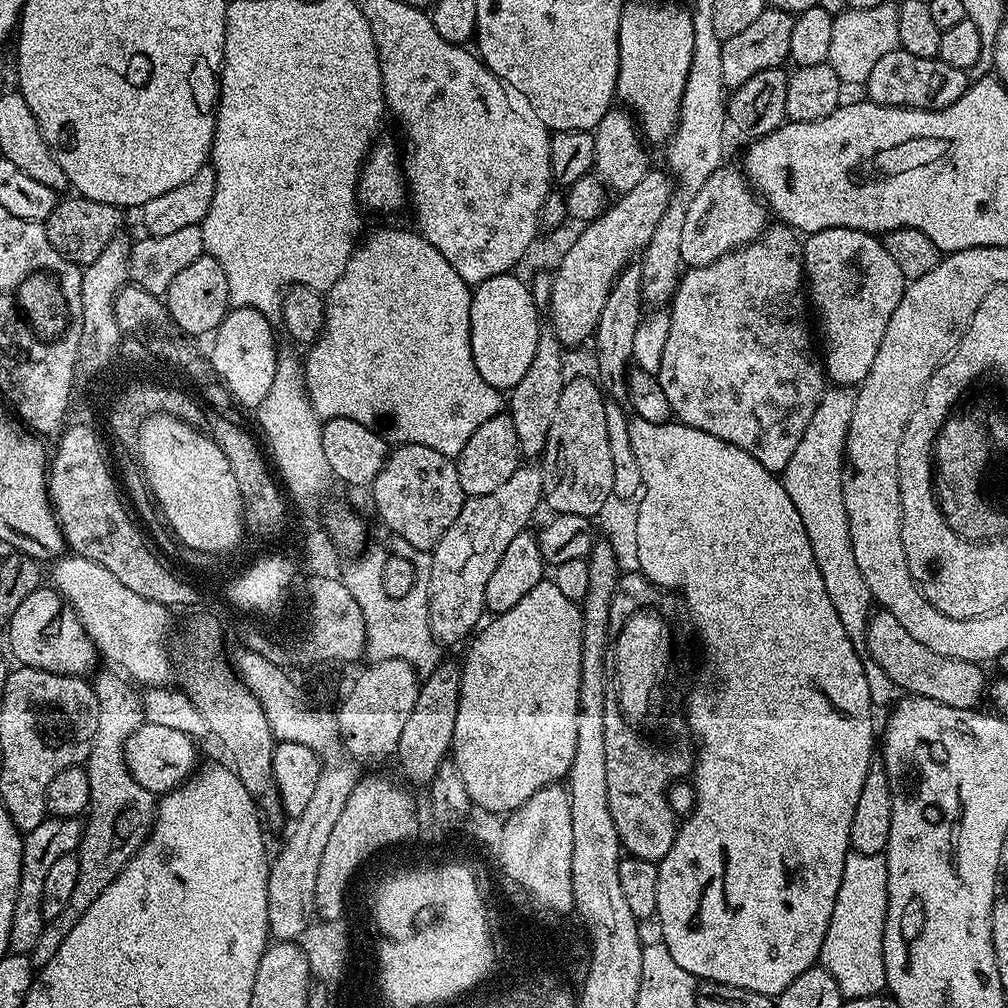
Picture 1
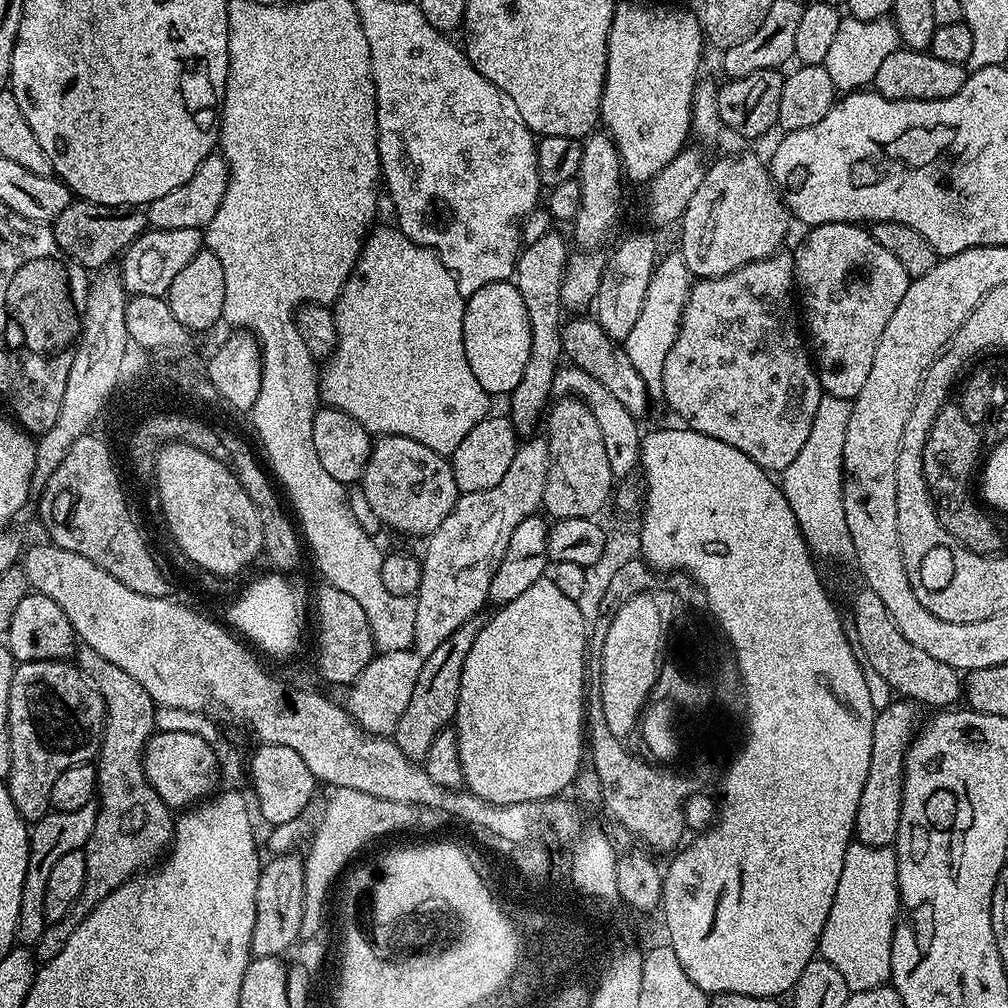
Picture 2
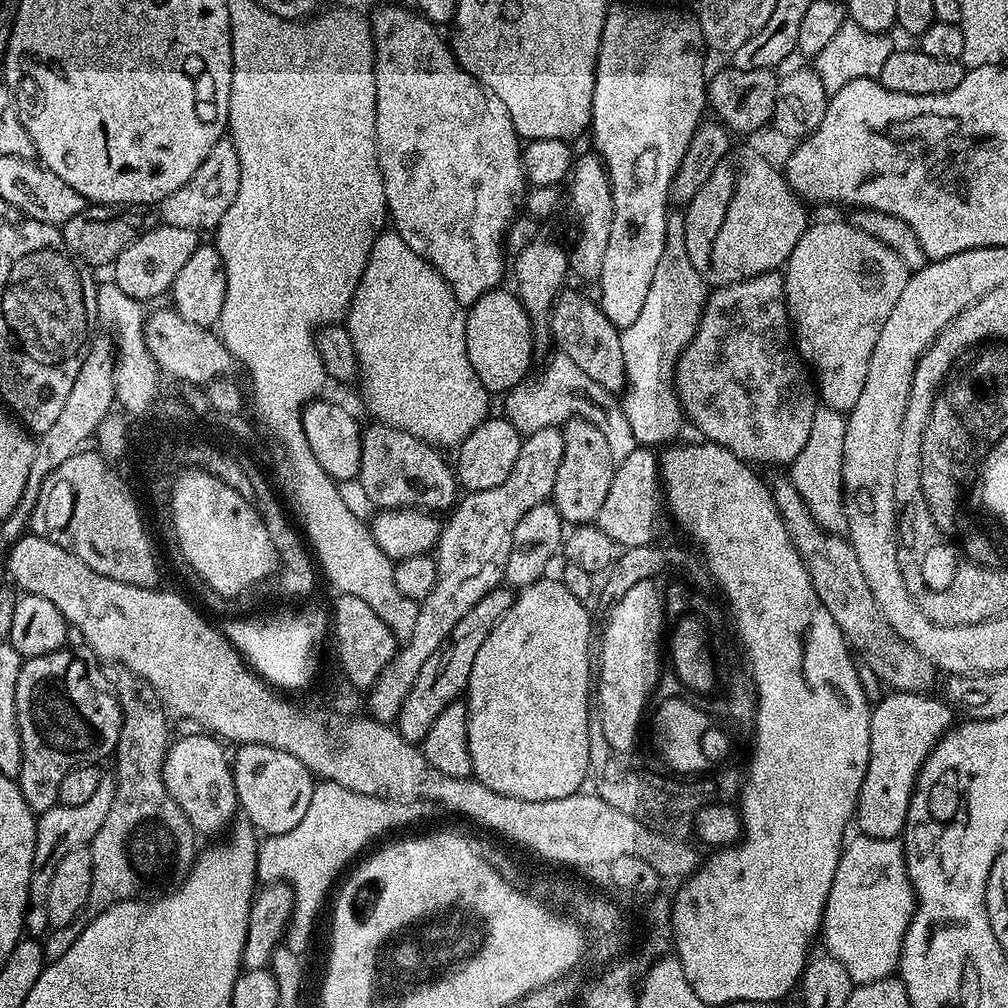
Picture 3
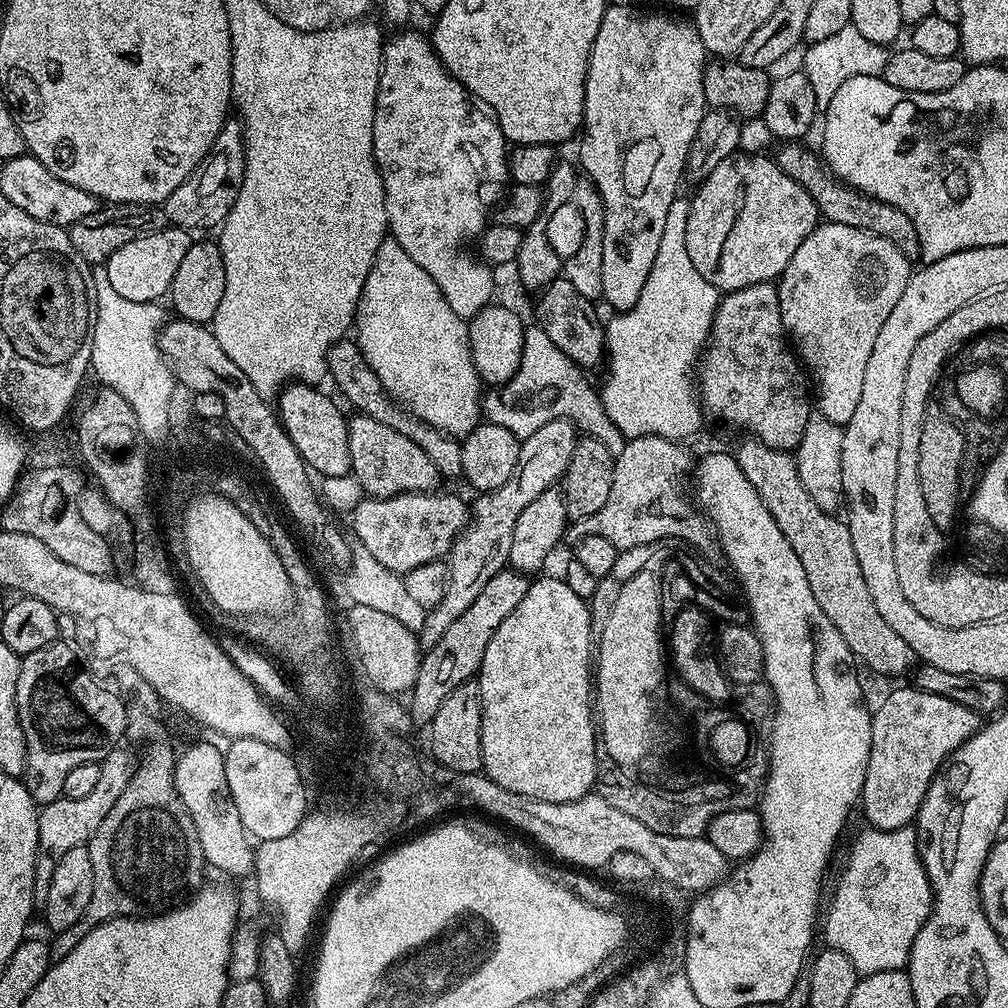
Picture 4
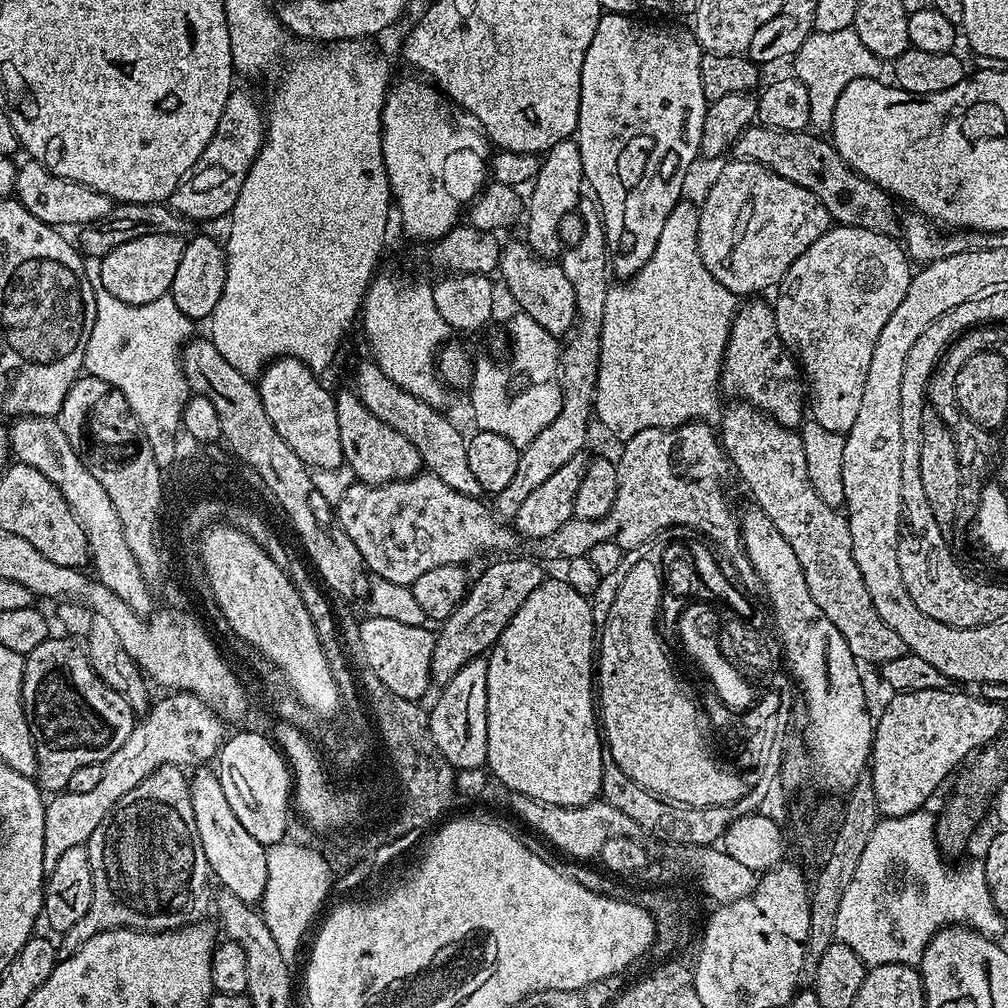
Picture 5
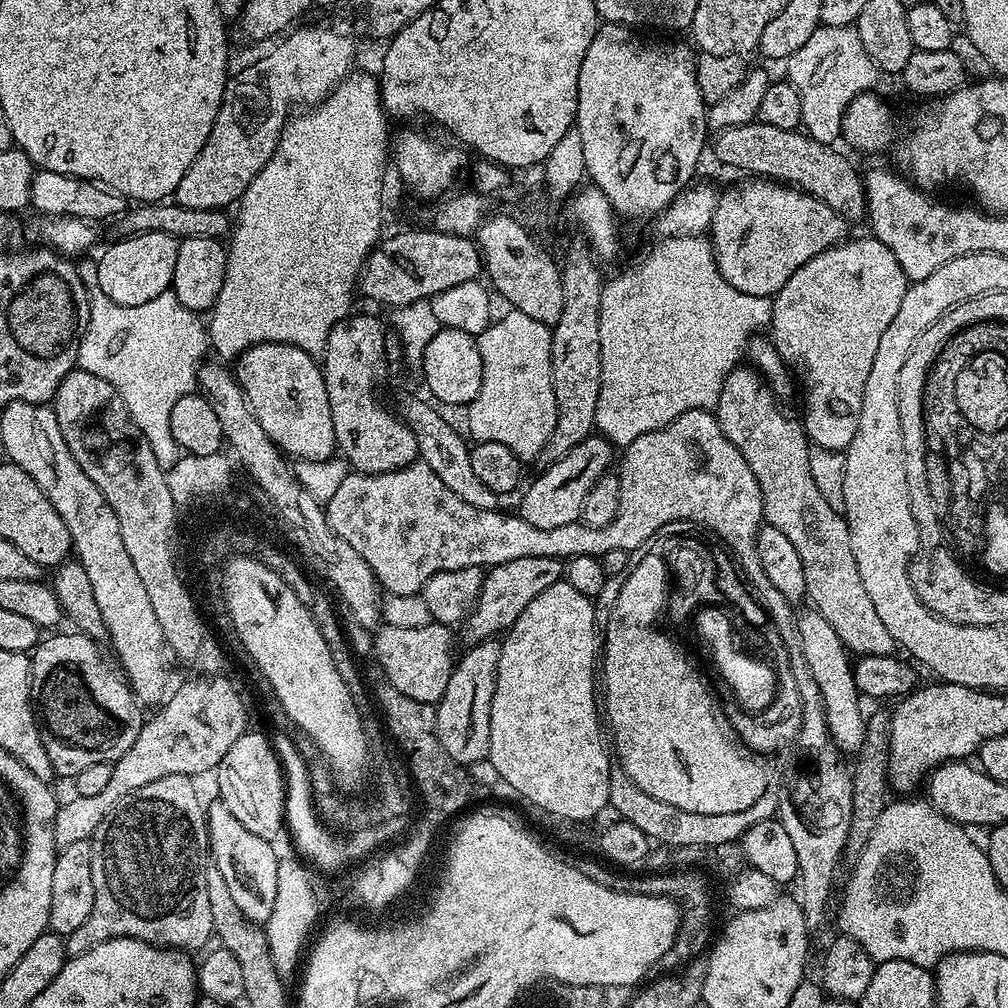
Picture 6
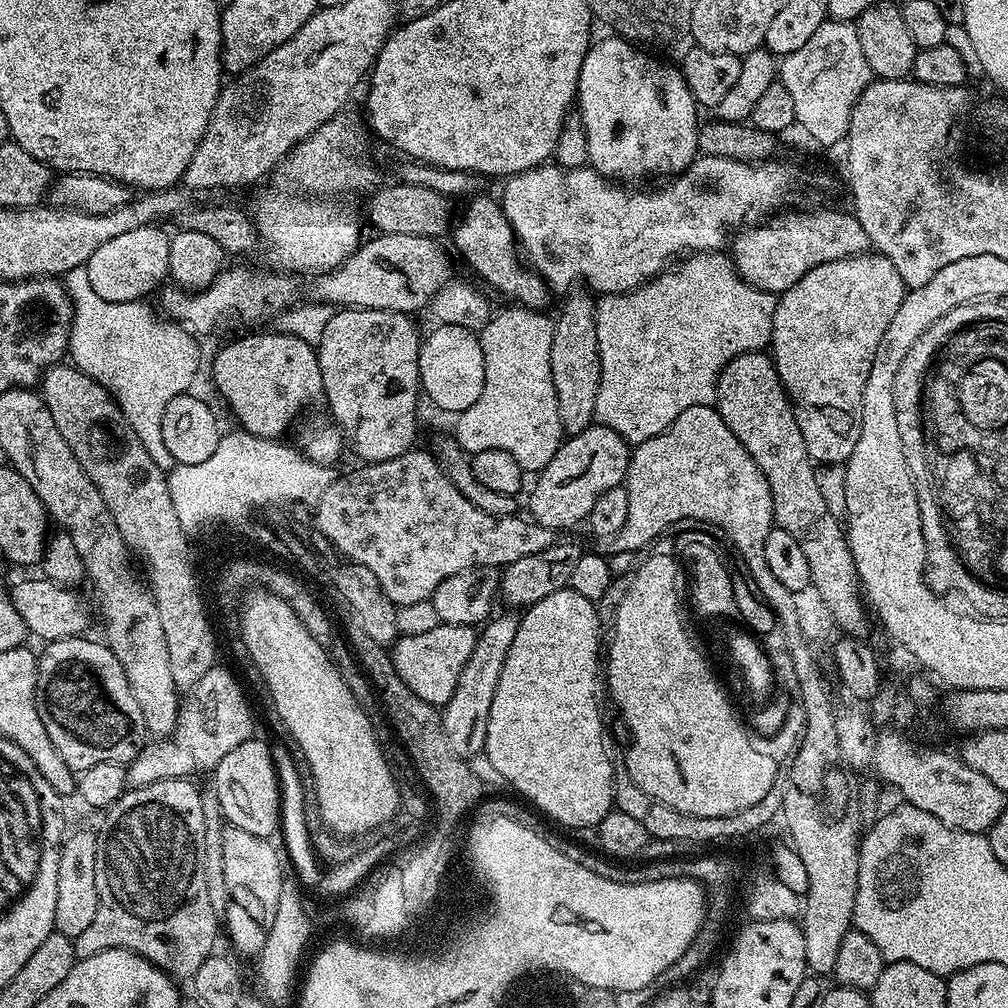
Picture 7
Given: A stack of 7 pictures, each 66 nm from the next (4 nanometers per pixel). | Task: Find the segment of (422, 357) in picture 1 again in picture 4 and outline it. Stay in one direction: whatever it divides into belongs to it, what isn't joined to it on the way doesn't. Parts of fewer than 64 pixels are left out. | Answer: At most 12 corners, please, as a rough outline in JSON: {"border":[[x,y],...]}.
{"border":[[396,240],[356,344],[401,408],[457,438],[482,420],[469,321]]}

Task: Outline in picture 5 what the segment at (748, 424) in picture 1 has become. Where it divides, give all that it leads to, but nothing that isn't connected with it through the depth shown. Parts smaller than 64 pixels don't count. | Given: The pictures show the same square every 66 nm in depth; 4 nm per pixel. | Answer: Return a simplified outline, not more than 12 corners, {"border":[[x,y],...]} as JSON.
{"border":[[741,303],[720,391],[784,428],[806,420],[806,384],[776,309]]}

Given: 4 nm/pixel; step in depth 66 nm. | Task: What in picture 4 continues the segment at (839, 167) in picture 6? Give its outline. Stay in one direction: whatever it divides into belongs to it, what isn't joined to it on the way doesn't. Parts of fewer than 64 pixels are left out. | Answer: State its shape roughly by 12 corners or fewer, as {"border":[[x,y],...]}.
{"border":[[800,142],[776,164],[812,195],[829,224],[854,226],[920,256],[918,230],[898,206],[839,183]]}

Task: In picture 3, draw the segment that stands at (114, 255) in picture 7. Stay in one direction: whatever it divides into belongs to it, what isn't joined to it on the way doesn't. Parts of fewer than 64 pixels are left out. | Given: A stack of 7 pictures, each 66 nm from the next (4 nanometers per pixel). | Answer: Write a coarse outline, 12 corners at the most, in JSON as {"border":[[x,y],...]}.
{"border":[[161,223],[114,265],[123,294],[147,302],[169,291],[202,243]]}

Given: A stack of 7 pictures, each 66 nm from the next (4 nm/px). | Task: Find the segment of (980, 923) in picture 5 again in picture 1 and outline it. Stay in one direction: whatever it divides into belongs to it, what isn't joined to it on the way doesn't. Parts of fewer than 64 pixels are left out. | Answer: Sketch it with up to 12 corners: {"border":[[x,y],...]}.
{"border":[[849,851],[819,967],[844,1000],[887,989],[882,854]]}

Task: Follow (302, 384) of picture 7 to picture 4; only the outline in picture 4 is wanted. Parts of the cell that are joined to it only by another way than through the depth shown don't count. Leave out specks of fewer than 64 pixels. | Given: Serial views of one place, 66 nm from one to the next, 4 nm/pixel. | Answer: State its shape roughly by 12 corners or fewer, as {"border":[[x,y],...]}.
{"border":[[293,382],[278,419],[317,477],[352,471],[348,420]]}

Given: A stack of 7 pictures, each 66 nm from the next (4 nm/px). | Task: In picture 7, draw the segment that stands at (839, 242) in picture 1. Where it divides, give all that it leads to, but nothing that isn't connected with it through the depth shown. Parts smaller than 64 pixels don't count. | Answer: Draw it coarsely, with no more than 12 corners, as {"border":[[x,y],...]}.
{"border":[[890,258],[779,293],[770,355],[817,465],[844,464],[906,289]]}

